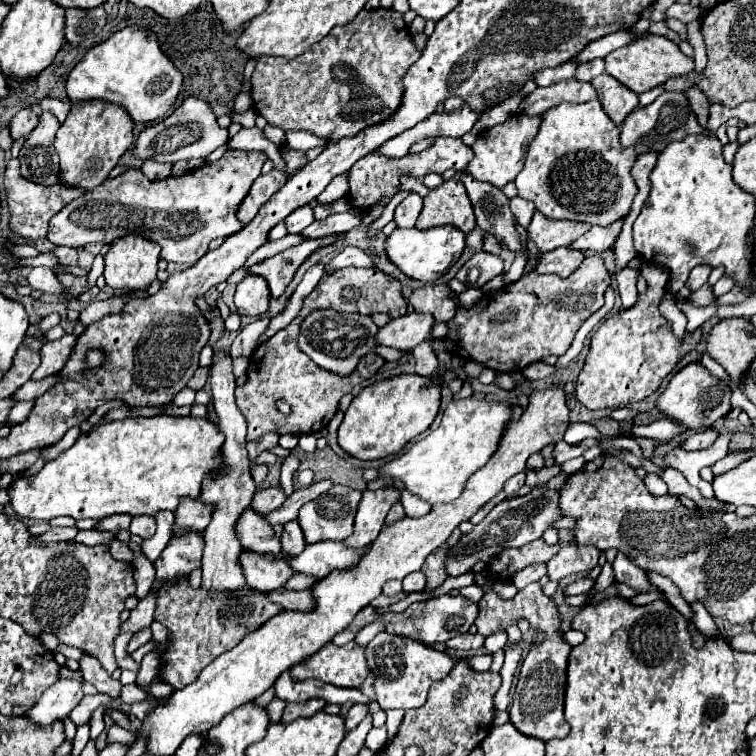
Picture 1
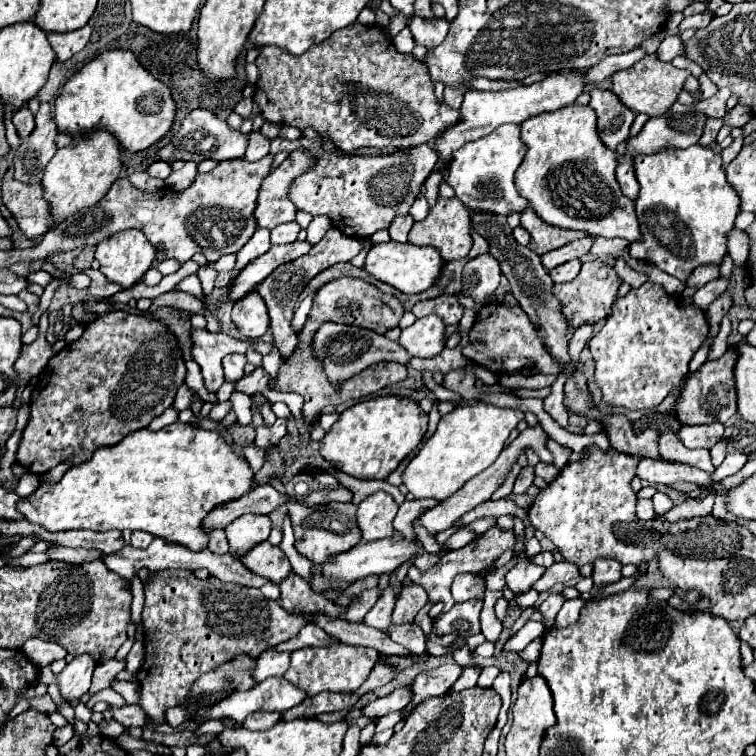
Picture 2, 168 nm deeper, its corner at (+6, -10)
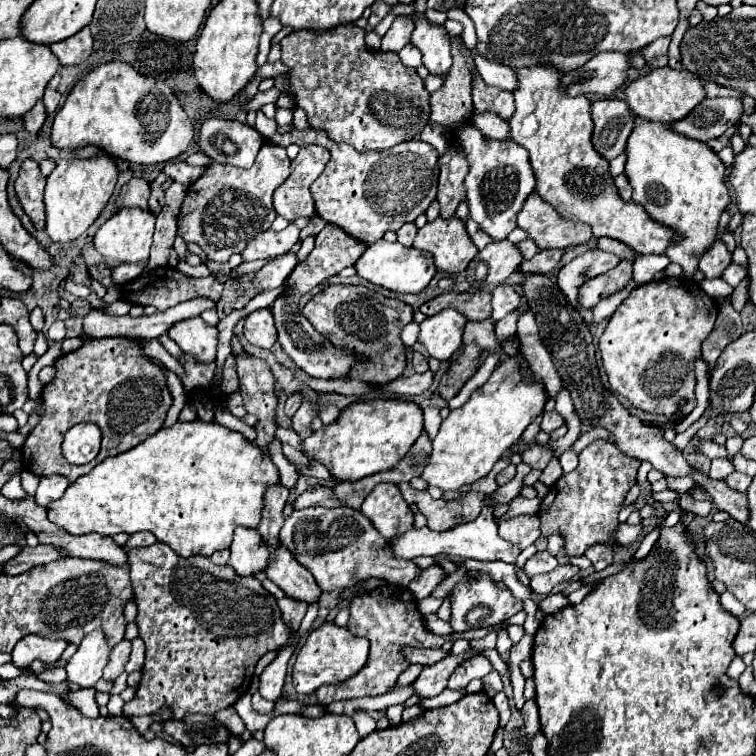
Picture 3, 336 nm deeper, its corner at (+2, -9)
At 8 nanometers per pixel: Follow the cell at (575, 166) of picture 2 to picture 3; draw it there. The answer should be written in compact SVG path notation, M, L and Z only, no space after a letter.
M539 63L515 67L513 71L517 75L517 89L513 91L517 111L509 127L513 141L529 151L531 167L537 177L537 193L565 219L591 225L595 237L607 235L643 255L663 255L679 237L675 229L653 221L641 205L617 197L617 189L609 177L609 163L605 163L591 145L591 103L585 97L569 97L561 85L563 73L551 65Z

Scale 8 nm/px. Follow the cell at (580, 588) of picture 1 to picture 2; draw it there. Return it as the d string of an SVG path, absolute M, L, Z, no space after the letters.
M551 592L551 594L539 604L539 612L543 612L543 616L545 616L545 626L551 626L551 622L555 620L557 612L559 612L561 606L563 606L563 602L565 602L565 596L563 596L561 592Z

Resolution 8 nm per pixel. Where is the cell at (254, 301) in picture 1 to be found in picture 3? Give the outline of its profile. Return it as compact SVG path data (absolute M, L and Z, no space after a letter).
M257 309L247 315L243 325L245 339L261 349L271 349L277 341L277 329L273 323L273 315L269 309Z

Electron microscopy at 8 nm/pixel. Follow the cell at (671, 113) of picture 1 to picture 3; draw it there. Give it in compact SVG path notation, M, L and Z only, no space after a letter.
M713 97L697 105L683 121L673 123L671 127L677 133L693 137L707 143L709 139L721 137L729 127L741 123L743 103L735 97Z

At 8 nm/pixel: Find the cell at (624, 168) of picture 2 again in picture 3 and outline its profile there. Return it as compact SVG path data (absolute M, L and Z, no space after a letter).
M619 175L619 177L615 177L615 187L617 187L617 193L619 193L619 197L623 199L623 201L627 201L627 199L631 199L631 185L629 185L629 181L625 179L625 175Z

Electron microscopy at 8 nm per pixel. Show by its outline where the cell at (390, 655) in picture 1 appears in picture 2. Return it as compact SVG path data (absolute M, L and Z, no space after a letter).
M443 664L439 668L425 670L425 672L417 674L415 680L409 684L411 702L401 710L403 718L407 718L413 712L413 708L419 702L423 702L425 698L445 694L453 686L453 682L459 678L459 674L461 674L461 666L459 664Z

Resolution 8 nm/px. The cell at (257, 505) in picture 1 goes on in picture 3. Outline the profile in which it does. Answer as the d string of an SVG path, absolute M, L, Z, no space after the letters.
M237 527L229 551L231 551L229 565L241 577L255 575L267 567L269 553L265 551L265 545L261 543L261 537L257 535L257 531Z

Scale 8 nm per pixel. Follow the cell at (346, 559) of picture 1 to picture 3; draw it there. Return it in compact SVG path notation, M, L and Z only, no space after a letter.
M483 507L481 515L465 525L459 525L451 531L445 533L437 533L431 531L429 527L423 529L409 529L407 533L399 535L395 541L391 541L395 559L415 559L421 555L455 555L455 557L463 557L463 559L479 559L479 561L505 561L505 563L515 563L517 555L521 553L519 547L515 547L513 543L505 541L499 537L497 533L497 523L493 519L493 507Z

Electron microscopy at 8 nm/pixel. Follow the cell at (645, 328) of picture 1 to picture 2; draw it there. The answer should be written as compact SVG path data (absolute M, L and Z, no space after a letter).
M645 282L641 288L631 290L625 298L615 300L611 316L605 320L601 330L589 340L589 350L595 358L593 380L603 394L603 402L627 410L643 410L661 404L663 398L671 392L673 384L679 384L681 378L689 372L687 364L707 338L707 332L709 322L705 312L701 312L697 306L681 310L679 300L669 296L659 284Z

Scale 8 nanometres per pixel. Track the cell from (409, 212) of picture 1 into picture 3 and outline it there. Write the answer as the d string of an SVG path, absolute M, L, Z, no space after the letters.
M405 223L405 225L397 231L397 237L399 237L399 241L401 241L405 247L411 247L411 245L413 245L413 239L415 239L415 233L417 233L415 223Z

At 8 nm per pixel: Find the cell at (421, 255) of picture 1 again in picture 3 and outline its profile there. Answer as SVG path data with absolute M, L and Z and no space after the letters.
M383 239L369 245L363 251L363 255L355 261L355 269L357 269L357 275L361 279L365 279L373 285L385 287L389 291L395 291L395 293L419 293L419 291L423 291L437 271L433 257L429 253L413 249L413 247L405 247L399 241L387 243Z

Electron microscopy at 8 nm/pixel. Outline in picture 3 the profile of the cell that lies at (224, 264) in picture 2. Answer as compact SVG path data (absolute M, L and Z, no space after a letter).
M289 225L283 231L263 231L255 239L247 243L243 249L243 261L255 261L255 259L273 259L277 255L289 253L291 247L299 241L299 227Z

